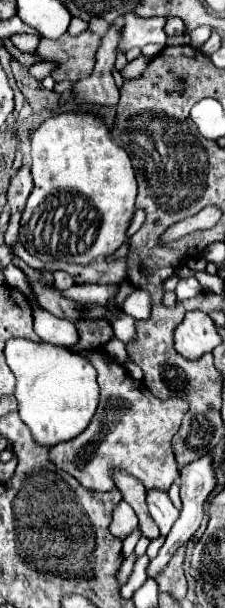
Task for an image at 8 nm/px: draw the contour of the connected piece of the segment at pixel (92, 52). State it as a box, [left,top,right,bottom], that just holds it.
[36,29,100,83]

